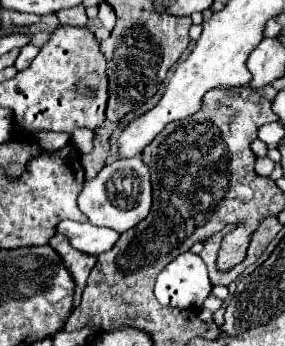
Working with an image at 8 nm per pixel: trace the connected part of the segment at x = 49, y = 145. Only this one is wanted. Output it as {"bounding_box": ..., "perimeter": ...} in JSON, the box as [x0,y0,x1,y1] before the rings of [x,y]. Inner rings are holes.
{"bounding_box":[35,133,69,151],"perimeter":[[[37,133],[35,143],[39,143],[41,149],[45,151],[57,151],[69,143],[69,135],[67,133]]]}

